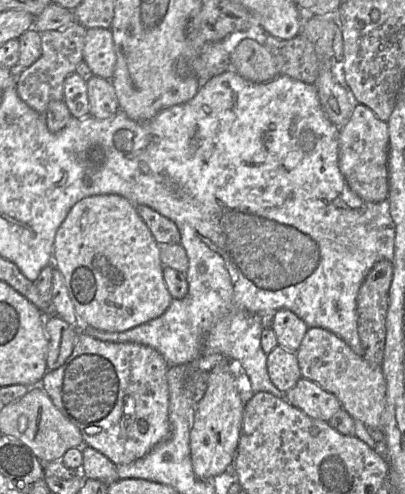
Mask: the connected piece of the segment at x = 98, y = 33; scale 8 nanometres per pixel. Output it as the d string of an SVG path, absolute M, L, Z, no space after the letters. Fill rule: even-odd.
M109 28L86 30L83 62L87 64L94 76L111 81L116 65L116 54Z

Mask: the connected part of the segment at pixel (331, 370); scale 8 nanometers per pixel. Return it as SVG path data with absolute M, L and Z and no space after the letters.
M313 327L306 332L299 349L296 352L302 377L317 383L326 391L334 394L354 420L360 420L368 428L384 429L384 413L386 410L387 384L381 366L376 366L364 357L357 355L349 345L331 331Z

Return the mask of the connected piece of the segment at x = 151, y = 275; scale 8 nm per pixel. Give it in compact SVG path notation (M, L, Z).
M95 195L78 201L56 232L53 267L62 274L83 326L125 332L163 315L172 296L163 279L160 245L126 198Z

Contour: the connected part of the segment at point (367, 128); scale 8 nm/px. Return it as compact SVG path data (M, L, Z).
M365 105L354 107L349 121L340 128L338 161L340 171L351 190L362 200L377 203L389 194L388 124Z

